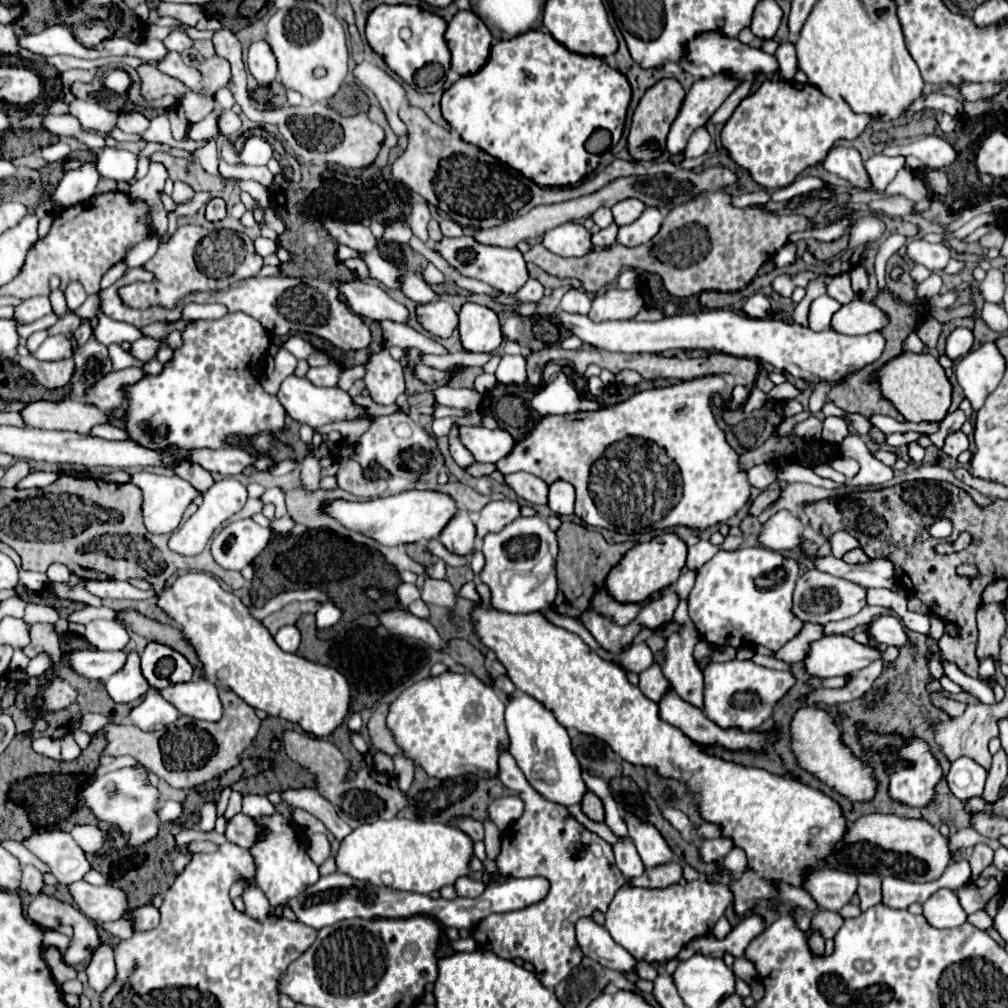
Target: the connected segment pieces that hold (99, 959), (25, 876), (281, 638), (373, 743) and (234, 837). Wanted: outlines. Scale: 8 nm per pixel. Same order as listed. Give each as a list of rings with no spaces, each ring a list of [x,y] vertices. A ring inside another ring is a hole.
[[[102,942],[94,954],[92,954],[92,960],[86,968],[86,974],[88,974],[88,984],[96,990],[96,992],[102,992],[116,976],[116,968],[114,968],[114,956],[112,956],[112,946]]]
[[[24,866],[22,868],[22,882],[20,882],[20,890],[26,890],[30,894],[40,894],[44,882],[42,882],[42,874],[36,866]]]
[[[284,626],[284,628],[280,628],[280,632],[276,632],[274,640],[282,650],[296,652],[298,644],[300,644],[300,632],[296,626]]]
[[[380,704],[372,712],[366,728],[368,728],[368,738],[370,738],[370,748],[394,756],[396,752],[400,754],[400,748],[394,742],[394,736],[390,734],[390,730],[386,728],[386,712],[388,712],[388,706],[386,704]]]
[[[242,812],[232,816],[226,824],[226,840],[236,844],[236,846],[242,846],[242,848],[250,848],[258,838],[260,838],[260,826],[250,818],[250,816],[244,816]]]

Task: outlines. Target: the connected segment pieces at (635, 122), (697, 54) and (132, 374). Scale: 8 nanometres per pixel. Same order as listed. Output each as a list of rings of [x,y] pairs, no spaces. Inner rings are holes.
[[[664,78],[664,80],[656,82],[652,88],[648,88],[648,92],[642,96],[638,108],[634,110],[630,136],[628,136],[628,152],[632,154],[634,160],[644,160],[644,158],[652,158],[652,154],[660,154],[658,150],[664,148],[666,134],[670,130],[670,124],[674,122],[674,118],[680,112],[684,96],[686,96],[686,92],[684,92],[682,84],[678,80],[674,80],[674,78]],[[650,142],[658,144],[658,148],[654,152],[650,148]]]
[[[704,32],[704,36],[696,36],[696,40],[688,40],[684,46],[684,62],[692,66],[706,64],[714,74],[728,70],[728,74],[736,78],[744,78],[746,74],[774,74],[778,70],[778,62],[774,56],[762,52],[760,48],[752,48],[748,44],[740,44],[740,40],[728,40],[726,36],[720,36],[720,32]]]
[[[140,366],[112,370],[112,372],[108,372],[108,376],[102,376],[96,384],[92,384],[92,388],[88,388],[88,392],[84,392],[84,402],[94,404],[102,412],[110,412],[124,402],[124,394],[122,394],[120,386],[134,384],[142,376],[144,376],[144,372],[140,370]]]

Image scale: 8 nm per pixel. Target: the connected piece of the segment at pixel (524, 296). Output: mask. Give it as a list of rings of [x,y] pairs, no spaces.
[[[528,280],[516,294],[512,294],[512,296],[516,296],[516,300],[518,302],[538,302],[542,296],[544,296],[544,288],[542,288],[542,284],[538,282],[538,280]]]

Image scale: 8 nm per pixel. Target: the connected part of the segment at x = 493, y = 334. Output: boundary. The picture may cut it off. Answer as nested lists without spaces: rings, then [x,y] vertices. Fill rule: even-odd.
[[[466,302],[460,312],[460,340],[468,352],[494,352],[502,342],[498,316],[494,310]]]

